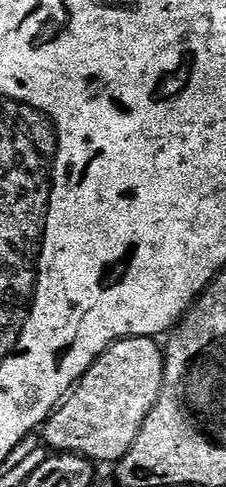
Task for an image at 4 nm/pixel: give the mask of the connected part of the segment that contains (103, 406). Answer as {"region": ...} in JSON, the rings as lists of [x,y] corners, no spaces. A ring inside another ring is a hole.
{"region":[[[122,337],[115,341],[47,418],[41,429],[47,449],[79,453],[95,463],[119,462],[133,447],[133,439],[137,439],[157,403],[163,386],[164,356],[160,342],[153,337]]]}

